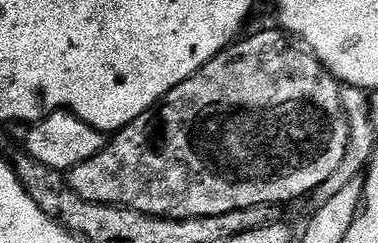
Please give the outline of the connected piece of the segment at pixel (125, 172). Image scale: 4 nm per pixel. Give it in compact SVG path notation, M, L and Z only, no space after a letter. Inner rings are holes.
M275 30L260 31L249 39L241 38L225 51L219 51L201 71L182 81L182 85L170 89L167 97L160 100L155 107L151 107L146 113L142 113L142 117L130 121L130 125L115 132L105 142L102 153L90 157L90 161L82 161L82 165L67 172L70 189L74 189L74 193L78 193L82 201L111 207L129 207L138 213L152 215L155 219L218 217L222 213L234 213L234 209L250 209L250 205L281 205L280 203L300 199L303 195L318 190L343 165L344 158L348 155L348 138L351 137L352 131L348 128L348 115L344 112L344 95L340 92L342 84L321 65L311 51L303 46L295 47L291 43L293 40L283 30Z

